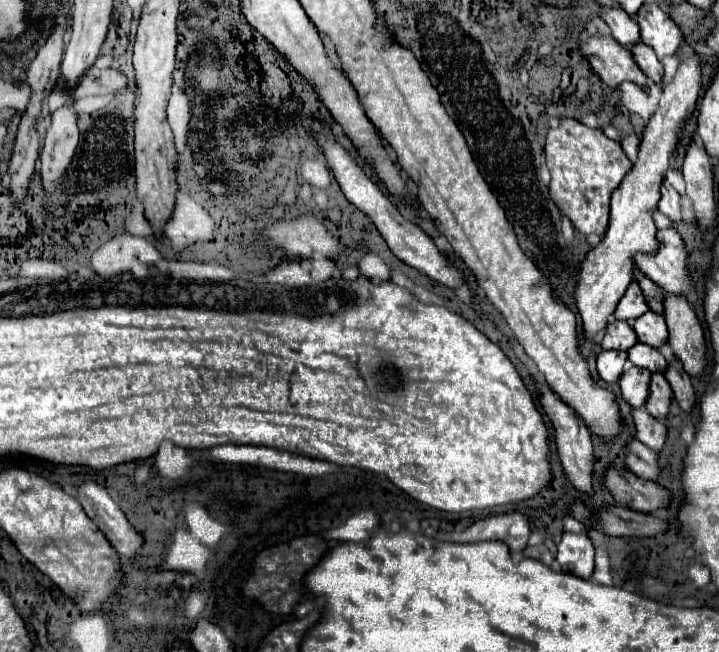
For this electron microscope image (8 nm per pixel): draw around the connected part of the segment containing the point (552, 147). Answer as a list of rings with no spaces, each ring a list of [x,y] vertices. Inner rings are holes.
[[[562,118],[556,128],[550,128],[544,152],[552,176],[550,178],[552,200],[572,220],[574,228],[580,234],[604,236],[608,228],[610,196],[632,166],[632,162],[626,158],[618,142],[606,138],[600,128],[588,128],[574,118]]]

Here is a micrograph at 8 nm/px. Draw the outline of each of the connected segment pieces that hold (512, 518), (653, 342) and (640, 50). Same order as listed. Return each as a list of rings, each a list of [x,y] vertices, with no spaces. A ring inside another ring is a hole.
[[[520,512],[488,516],[484,520],[474,522],[464,532],[438,532],[438,540],[448,542],[480,542],[480,540],[502,540],[510,546],[512,554],[520,554],[530,536],[530,524]]]
[[[646,312],[640,318],[634,320],[632,324],[638,342],[648,344],[652,348],[660,348],[666,340],[668,340],[668,330],[666,330],[666,322],[660,314],[656,312]]]
[[[638,42],[630,48],[632,56],[634,56],[634,62],[638,64],[638,68],[654,82],[654,84],[660,84],[662,82],[662,74],[664,74],[664,68],[662,64],[658,62],[654,50],[650,50],[650,46]]]

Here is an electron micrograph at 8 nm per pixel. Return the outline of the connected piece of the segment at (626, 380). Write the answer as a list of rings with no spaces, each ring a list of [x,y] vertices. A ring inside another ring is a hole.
[[[628,368],[622,376],[620,376],[620,390],[622,390],[622,398],[630,404],[630,406],[638,406],[642,408],[646,398],[648,398],[648,382],[650,382],[650,370],[646,368]]]

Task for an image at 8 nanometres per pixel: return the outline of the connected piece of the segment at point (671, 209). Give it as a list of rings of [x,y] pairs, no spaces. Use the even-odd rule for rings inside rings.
[[[664,180],[660,194],[662,194],[662,198],[658,202],[658,210],[662,214],[666,214],[672,222],[678,222],[680,220],[680,196],[678,196],[678,192],[670,186],[668,180]]]

